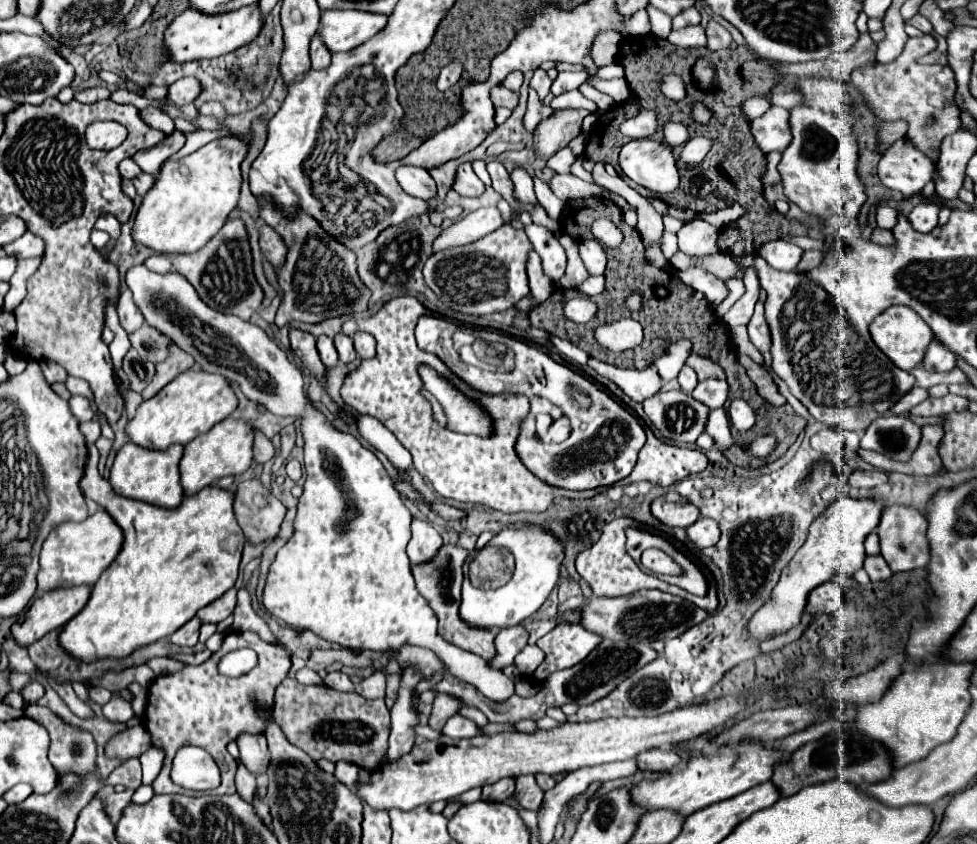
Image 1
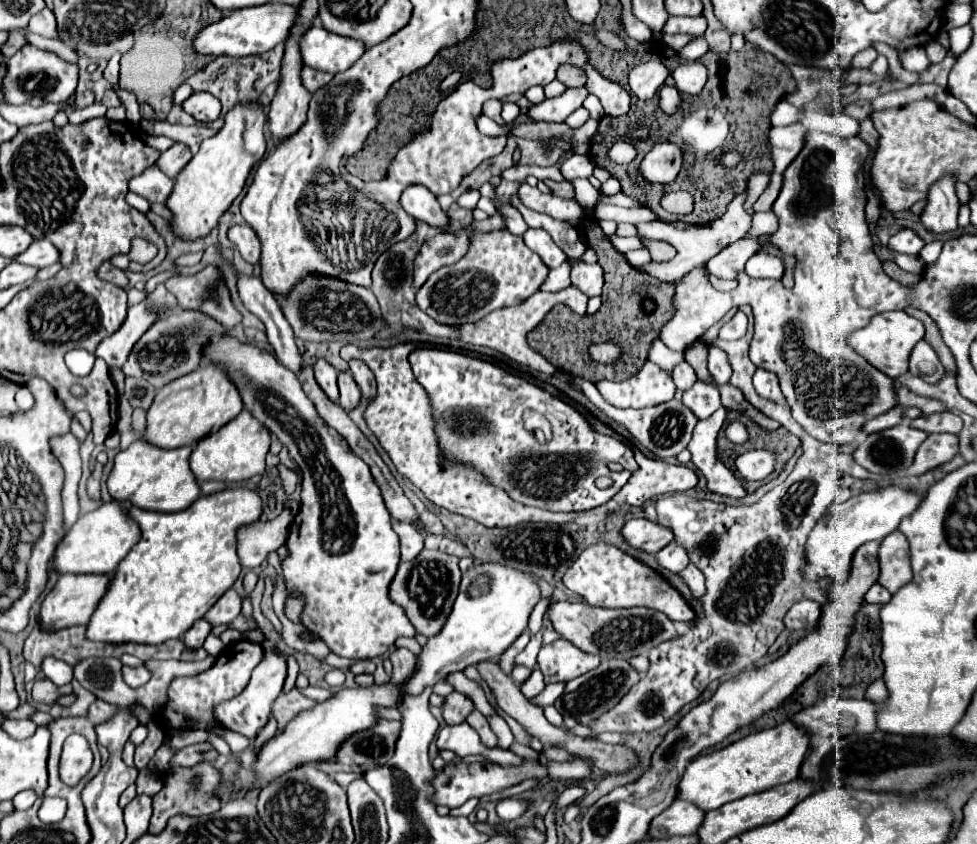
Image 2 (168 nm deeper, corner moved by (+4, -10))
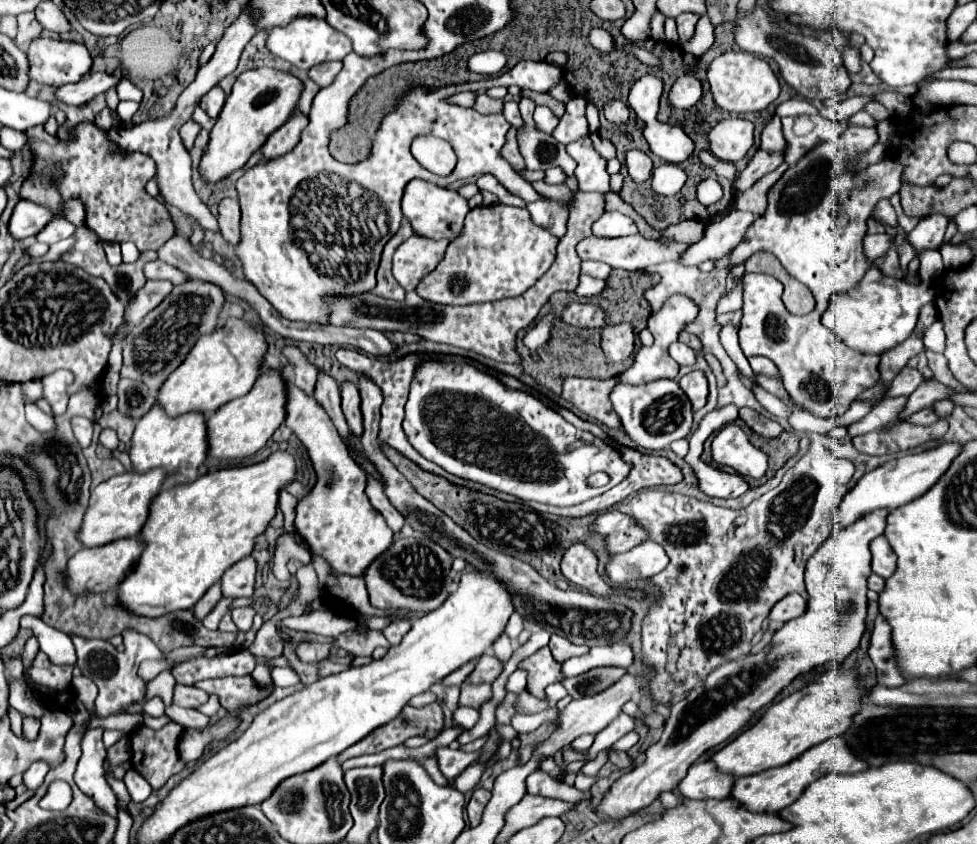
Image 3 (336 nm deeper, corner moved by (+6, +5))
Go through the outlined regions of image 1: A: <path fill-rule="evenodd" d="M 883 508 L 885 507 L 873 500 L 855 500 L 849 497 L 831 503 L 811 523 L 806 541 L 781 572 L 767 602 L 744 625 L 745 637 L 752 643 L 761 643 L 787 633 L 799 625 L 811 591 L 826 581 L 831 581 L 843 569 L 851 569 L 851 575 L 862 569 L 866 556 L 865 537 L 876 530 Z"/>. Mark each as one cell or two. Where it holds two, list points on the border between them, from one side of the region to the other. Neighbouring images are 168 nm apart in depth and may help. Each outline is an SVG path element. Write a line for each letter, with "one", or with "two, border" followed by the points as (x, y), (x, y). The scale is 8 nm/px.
A: one

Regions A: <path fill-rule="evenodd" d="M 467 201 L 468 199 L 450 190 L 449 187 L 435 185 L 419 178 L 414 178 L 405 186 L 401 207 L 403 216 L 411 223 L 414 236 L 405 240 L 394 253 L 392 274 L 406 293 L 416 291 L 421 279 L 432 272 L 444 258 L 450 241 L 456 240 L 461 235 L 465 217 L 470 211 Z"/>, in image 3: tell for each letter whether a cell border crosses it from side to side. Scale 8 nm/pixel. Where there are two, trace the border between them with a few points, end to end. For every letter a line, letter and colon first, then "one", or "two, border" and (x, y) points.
A: two, border (414, 234), (432, 239), (446, 238), (449, 241)

